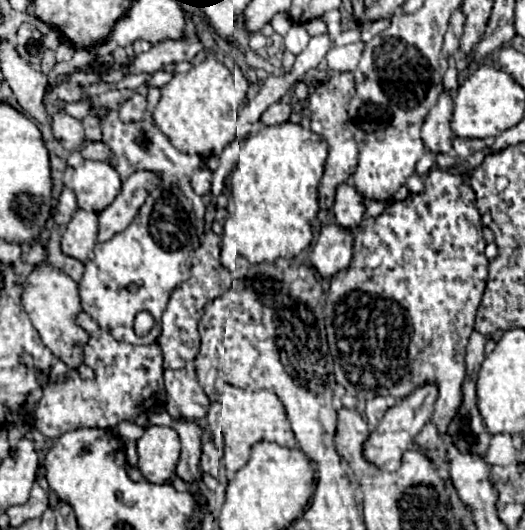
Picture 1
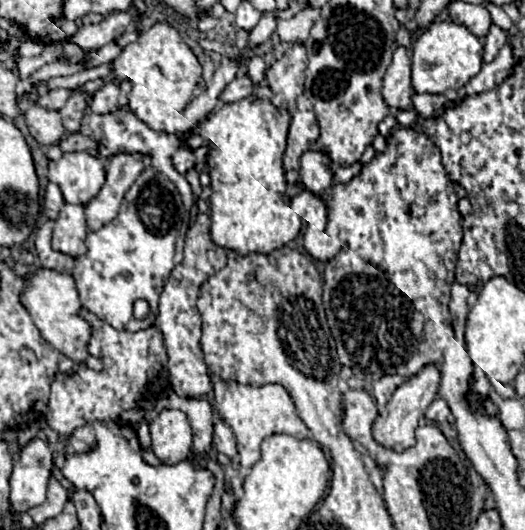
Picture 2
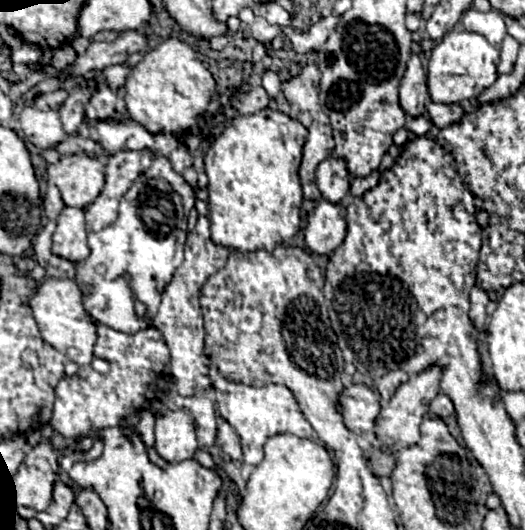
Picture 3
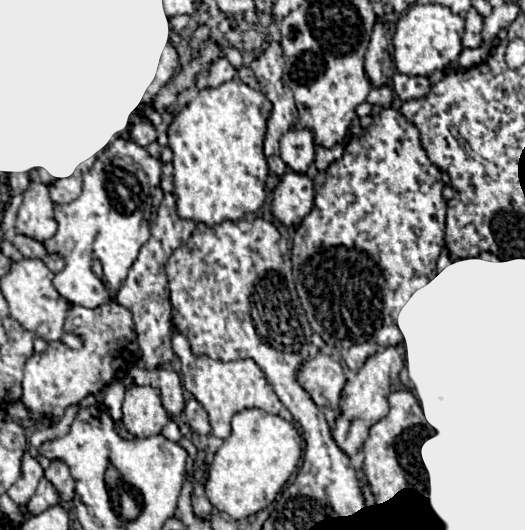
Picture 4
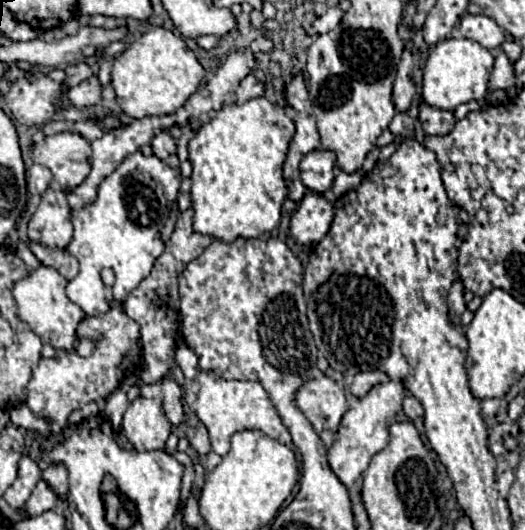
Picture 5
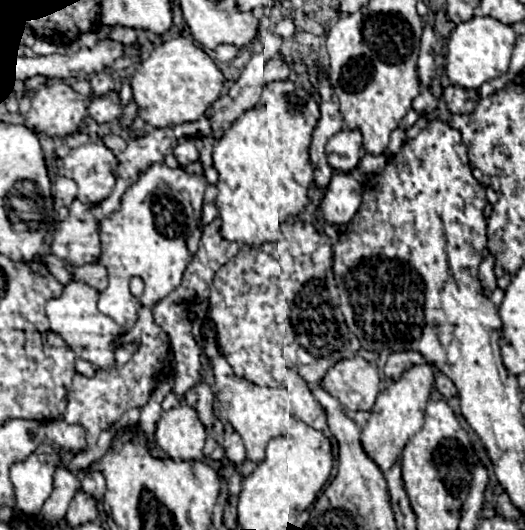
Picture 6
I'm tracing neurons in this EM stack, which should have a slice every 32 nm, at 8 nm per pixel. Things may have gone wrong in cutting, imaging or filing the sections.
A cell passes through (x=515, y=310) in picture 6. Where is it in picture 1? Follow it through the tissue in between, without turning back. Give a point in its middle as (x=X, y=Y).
(x=519, y=377)

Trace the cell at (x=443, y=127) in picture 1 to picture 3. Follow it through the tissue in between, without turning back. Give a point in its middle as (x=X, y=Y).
(x=413, y=96)

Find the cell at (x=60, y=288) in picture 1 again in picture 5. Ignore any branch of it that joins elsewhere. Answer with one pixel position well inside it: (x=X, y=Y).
(x=43, y=303)

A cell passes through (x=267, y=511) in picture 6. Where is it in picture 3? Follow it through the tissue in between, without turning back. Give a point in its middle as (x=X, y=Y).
(x=297, y=476)

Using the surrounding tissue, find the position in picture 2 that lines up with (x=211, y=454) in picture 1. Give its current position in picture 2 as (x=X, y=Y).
(x=224, y=431)

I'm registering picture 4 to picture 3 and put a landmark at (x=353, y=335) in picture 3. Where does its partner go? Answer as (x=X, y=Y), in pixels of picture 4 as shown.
(x=320, y=308)

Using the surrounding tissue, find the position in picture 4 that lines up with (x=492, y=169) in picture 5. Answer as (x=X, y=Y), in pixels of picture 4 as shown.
(x=472, y=132)

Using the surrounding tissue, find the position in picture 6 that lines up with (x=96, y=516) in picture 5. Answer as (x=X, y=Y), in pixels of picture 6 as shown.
(x=134, y=527)

